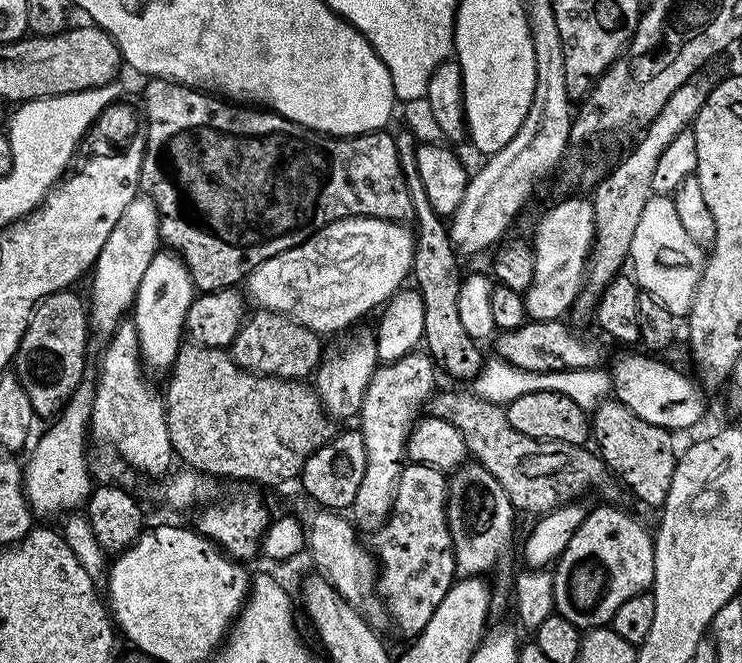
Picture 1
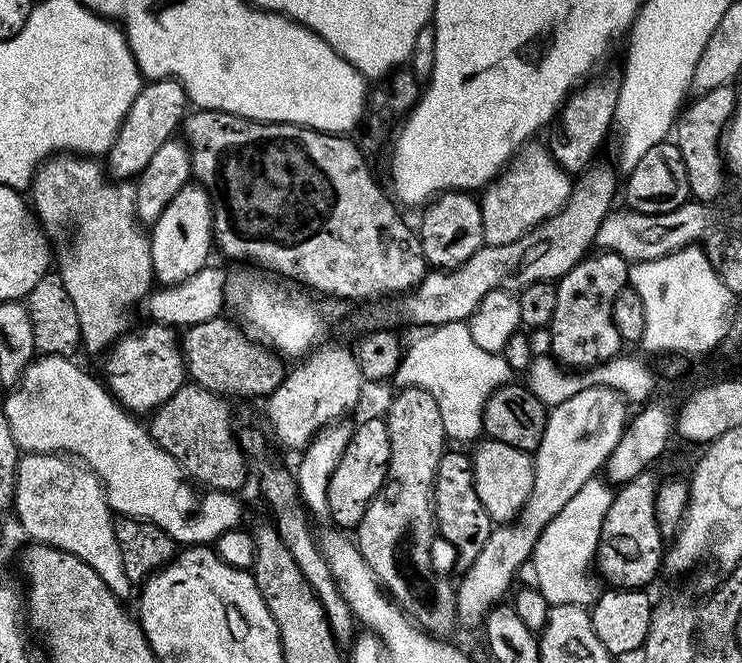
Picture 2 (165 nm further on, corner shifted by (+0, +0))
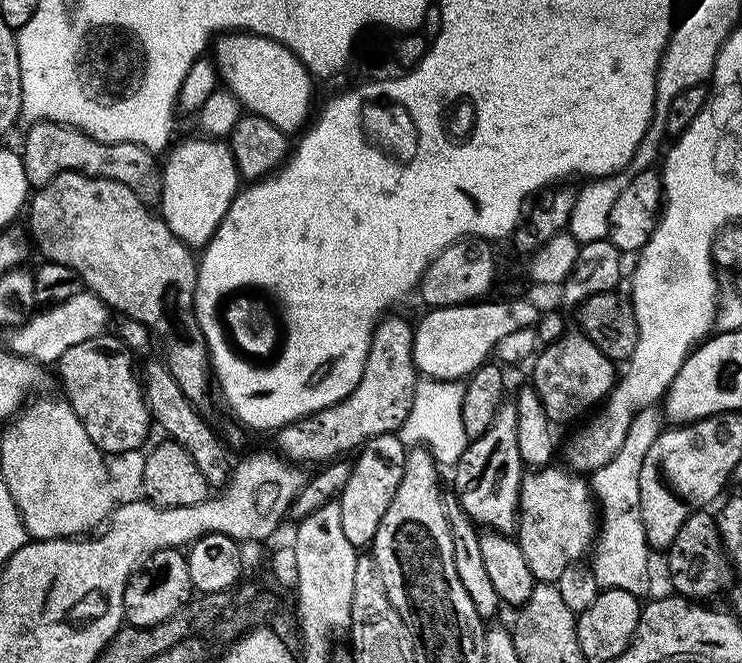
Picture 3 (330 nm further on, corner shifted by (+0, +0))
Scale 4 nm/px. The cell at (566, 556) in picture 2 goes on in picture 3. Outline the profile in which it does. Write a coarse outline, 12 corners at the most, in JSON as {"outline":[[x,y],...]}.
{"outline":[[640,408],[626,440],[591,473],[601,520],[601,589],[650,590],[638,479],[664,423]]}

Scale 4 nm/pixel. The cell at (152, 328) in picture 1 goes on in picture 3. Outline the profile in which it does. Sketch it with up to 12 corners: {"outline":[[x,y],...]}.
{"outline":[[220,138],[167,153],[158,212],[193,250],[242,184]]}

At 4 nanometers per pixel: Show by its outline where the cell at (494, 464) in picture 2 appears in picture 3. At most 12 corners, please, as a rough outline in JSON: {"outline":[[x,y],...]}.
{"outline":[[567,467],[520,482],[518,539],[557,582],[598,533],[589,481]]}

